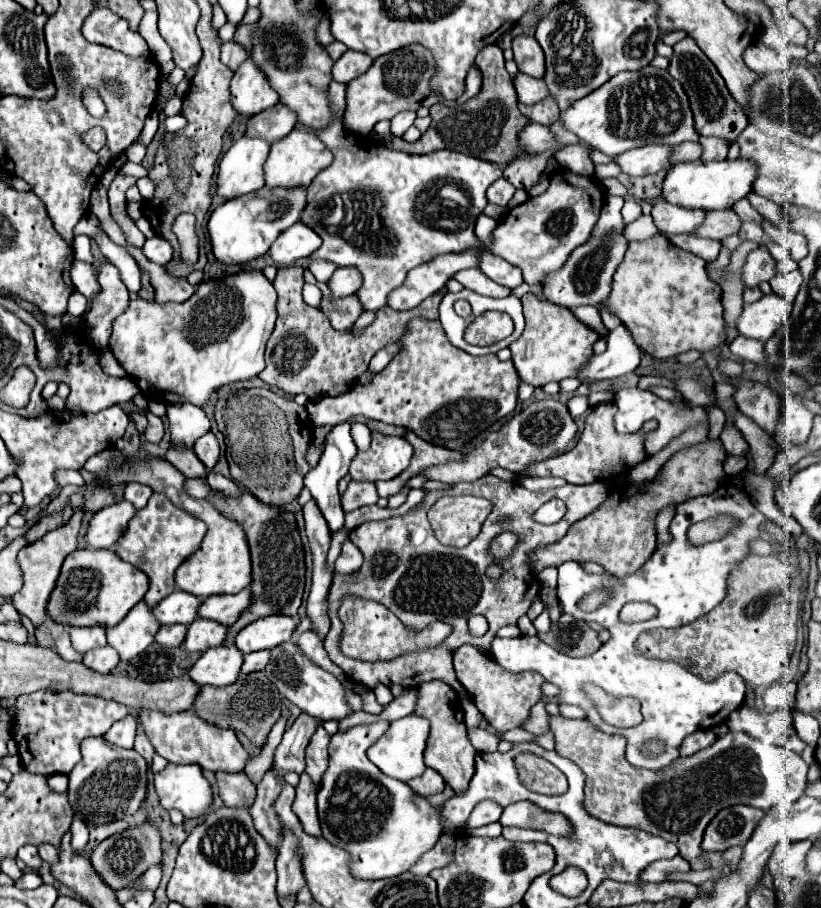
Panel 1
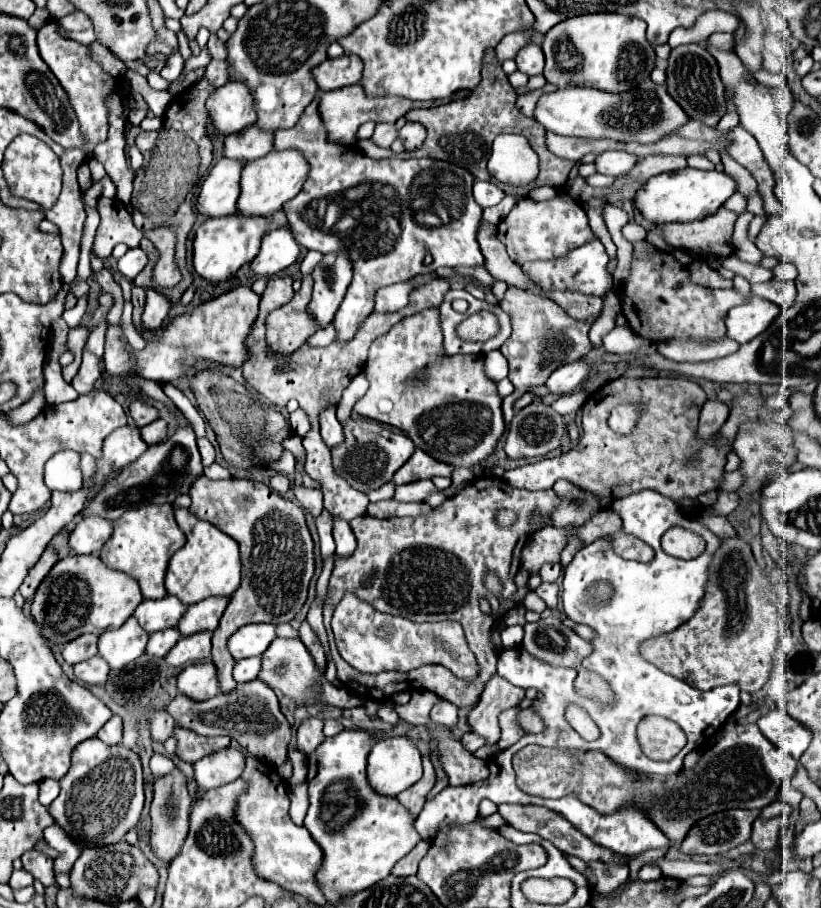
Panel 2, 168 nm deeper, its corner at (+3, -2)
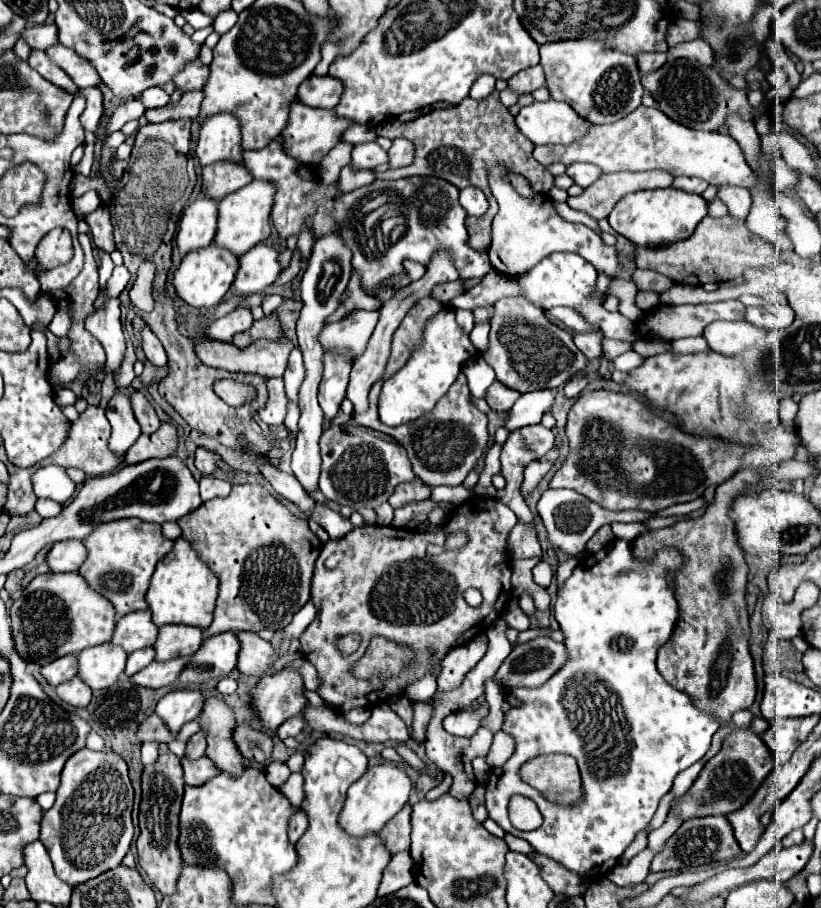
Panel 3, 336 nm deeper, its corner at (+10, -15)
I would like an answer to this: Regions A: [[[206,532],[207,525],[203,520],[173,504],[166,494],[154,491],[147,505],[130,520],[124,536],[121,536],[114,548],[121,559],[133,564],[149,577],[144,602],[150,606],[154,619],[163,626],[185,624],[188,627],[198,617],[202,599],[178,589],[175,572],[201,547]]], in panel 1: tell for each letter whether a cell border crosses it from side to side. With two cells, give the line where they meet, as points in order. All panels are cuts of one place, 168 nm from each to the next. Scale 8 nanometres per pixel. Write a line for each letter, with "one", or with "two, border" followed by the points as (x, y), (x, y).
A: two, border (176, 587), (164, 598), (151, 608)

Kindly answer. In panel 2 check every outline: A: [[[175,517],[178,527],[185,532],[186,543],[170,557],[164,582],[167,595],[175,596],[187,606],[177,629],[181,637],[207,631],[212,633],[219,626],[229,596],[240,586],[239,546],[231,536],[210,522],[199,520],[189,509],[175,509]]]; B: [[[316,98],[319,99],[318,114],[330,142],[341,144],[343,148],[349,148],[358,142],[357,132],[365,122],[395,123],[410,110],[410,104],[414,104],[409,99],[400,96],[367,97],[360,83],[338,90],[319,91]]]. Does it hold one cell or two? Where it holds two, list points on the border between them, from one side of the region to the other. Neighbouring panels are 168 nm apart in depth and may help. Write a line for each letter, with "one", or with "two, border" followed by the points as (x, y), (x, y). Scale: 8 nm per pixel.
A: two, border (228, 597), (208, 596), (187, 607)
B: one

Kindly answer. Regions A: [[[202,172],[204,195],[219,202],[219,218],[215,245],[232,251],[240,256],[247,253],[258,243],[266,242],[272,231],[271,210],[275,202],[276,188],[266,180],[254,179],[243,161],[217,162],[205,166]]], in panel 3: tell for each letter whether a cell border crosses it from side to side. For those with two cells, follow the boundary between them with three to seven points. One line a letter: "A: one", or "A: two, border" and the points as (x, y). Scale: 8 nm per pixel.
A: two, border (254, 179), (237, 190), (231, 191), (220, 202)

